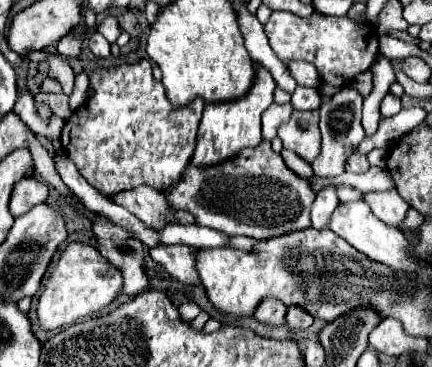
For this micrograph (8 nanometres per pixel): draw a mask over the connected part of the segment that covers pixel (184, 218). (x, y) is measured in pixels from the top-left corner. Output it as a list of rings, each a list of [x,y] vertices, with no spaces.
[[[139,186],[131,188],[129,192],[119,192],[113,198],[117,204],[123,204],[131,214],[141,218],[151,228],[163,228],[165,224],[193,224],[193,216],[187,212],[171,212],[165,196],[151,188],[151,186]]]

